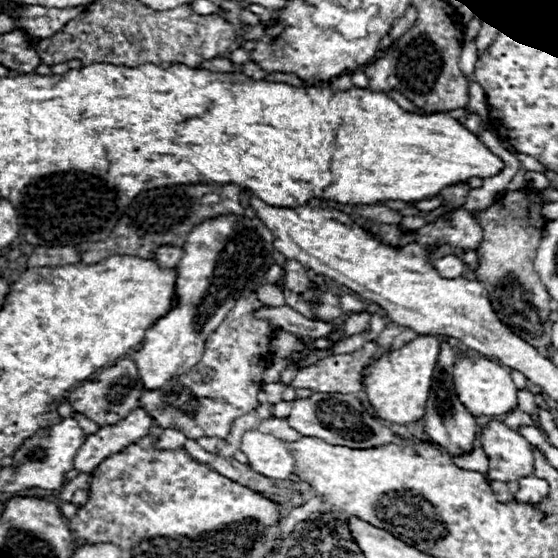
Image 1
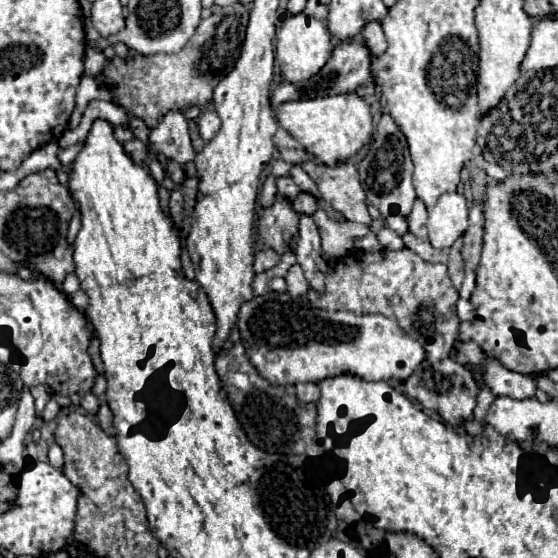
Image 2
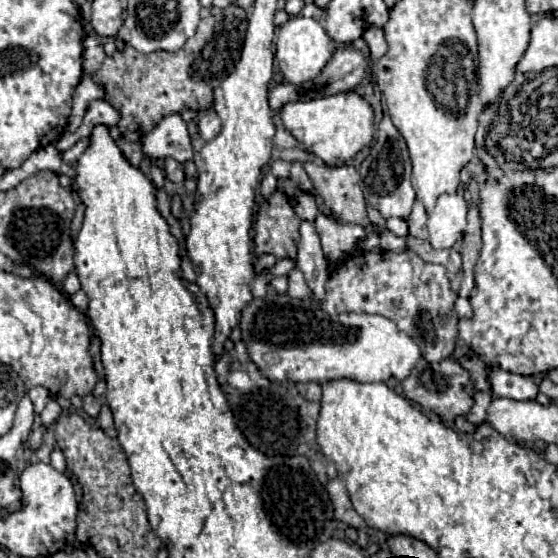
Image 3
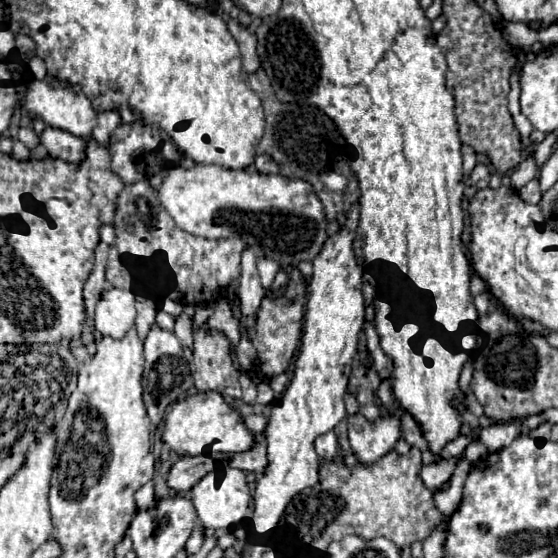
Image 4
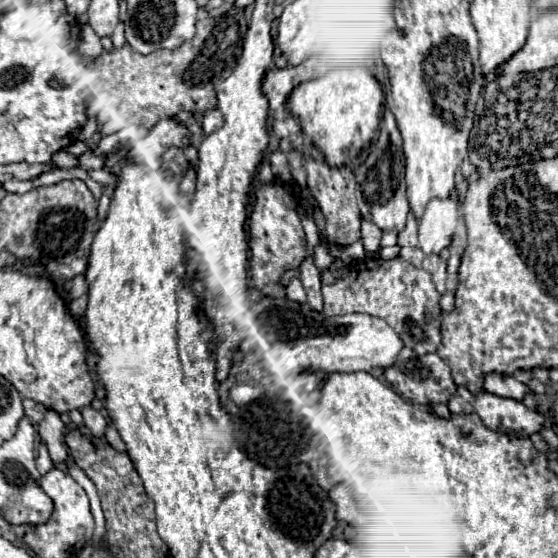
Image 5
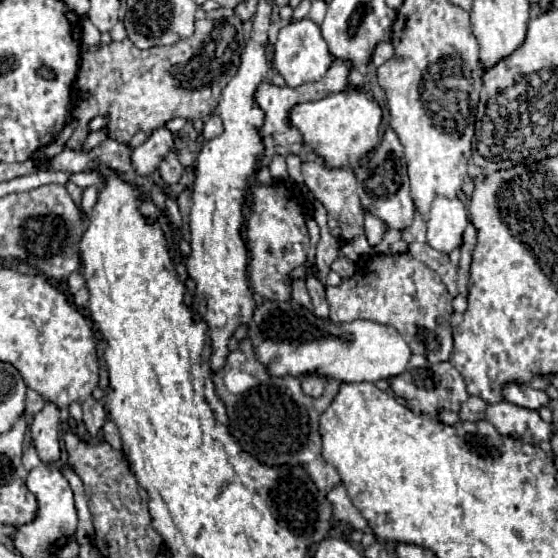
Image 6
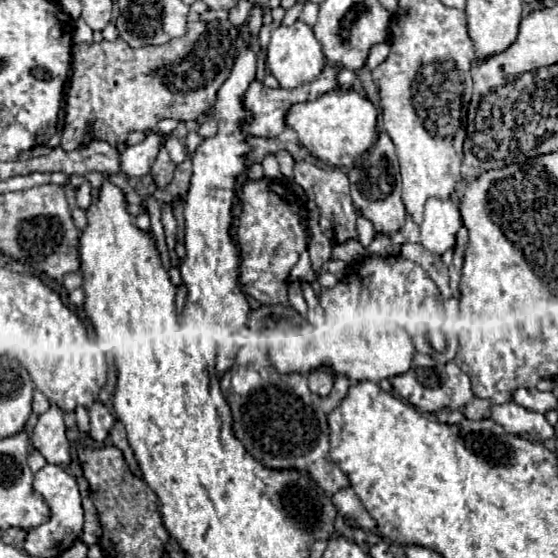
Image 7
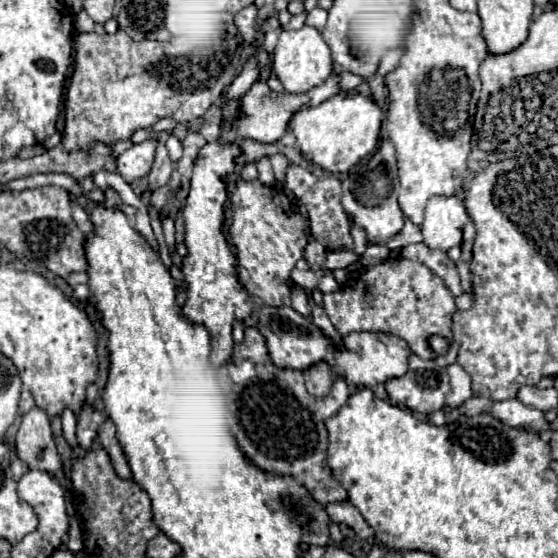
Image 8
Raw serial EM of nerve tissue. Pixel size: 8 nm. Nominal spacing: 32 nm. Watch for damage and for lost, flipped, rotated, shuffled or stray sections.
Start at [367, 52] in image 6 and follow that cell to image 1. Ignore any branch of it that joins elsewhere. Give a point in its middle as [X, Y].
[510, 457]

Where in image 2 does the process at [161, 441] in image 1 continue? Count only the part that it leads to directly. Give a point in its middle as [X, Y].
[465, 312]

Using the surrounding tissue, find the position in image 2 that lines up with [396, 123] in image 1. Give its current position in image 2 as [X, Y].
[93, 229]

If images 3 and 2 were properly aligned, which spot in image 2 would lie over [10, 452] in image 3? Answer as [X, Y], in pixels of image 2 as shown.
[10, 452]

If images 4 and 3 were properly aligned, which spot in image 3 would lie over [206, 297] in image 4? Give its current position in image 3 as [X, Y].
[358, 261]

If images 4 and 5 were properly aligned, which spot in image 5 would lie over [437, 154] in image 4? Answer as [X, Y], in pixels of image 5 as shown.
[144, 435]

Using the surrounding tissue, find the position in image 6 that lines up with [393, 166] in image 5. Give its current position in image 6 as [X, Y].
[396, 166]

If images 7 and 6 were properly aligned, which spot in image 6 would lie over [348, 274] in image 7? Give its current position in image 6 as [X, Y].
[355, 274]

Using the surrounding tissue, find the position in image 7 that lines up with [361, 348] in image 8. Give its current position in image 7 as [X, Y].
[366, 341]

